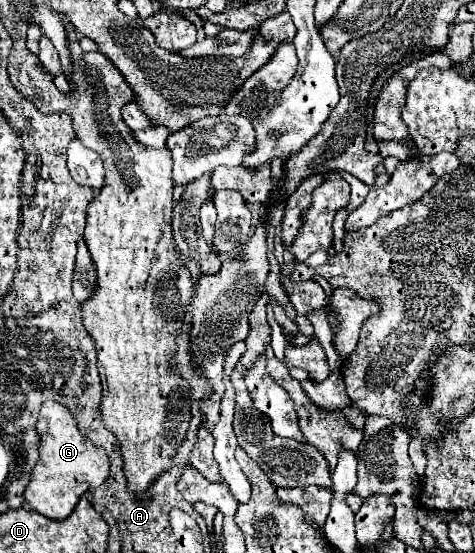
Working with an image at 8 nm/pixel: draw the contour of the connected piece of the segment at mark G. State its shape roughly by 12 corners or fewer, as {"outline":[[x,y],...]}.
{"outline":[[43,404],[25,502],[61,520],[107,480],[103,448]]}

